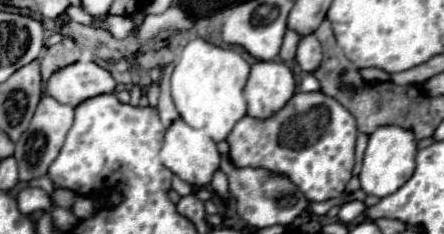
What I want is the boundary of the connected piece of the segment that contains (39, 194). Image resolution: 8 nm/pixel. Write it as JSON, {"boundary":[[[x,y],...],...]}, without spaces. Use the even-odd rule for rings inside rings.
{"boundary":[[[26,187],[18,195],[18,207],[26,215],[32,213],[32,211],[38,211],[38,209],[48,211],[50,209],[50,195],[40,187],[34,187],[34,189]]]}

